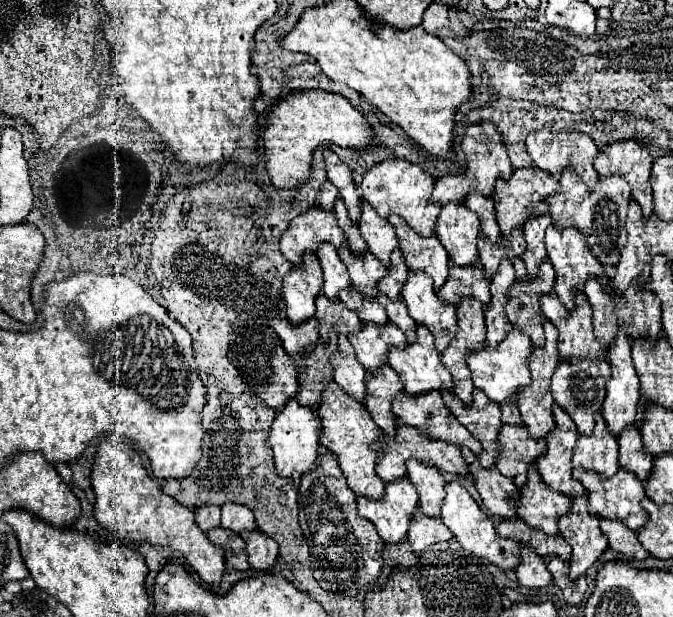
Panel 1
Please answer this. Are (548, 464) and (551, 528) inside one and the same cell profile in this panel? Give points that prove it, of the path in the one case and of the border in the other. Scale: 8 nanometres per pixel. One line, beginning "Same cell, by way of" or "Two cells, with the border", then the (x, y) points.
Two cells, with the border (535, 465), (544, 484), (550, 490), (565, 494), (571, 501)

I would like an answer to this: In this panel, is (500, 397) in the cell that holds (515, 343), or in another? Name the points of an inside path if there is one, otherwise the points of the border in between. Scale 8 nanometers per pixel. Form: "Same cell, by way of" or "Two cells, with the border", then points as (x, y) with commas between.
Same cell, by way of (510, 362)

